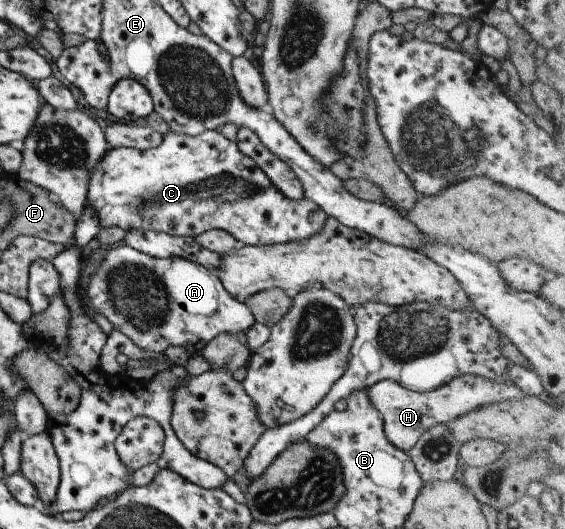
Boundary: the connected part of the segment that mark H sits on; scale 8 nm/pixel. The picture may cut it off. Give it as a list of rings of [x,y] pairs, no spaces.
[[[508,373],[496,379],[488,379],[476,374],[461,375],[450,380],[446,385],[427,392],[403,388],[391,379],[378,380],[368,388],[368,395],[370,402],[380,412],[389,442],[406,453],[413,448],[427,429],[436,424],[447,424],[471,411],[528,396],[508,377]]]

